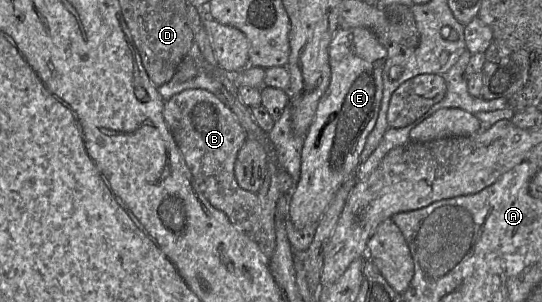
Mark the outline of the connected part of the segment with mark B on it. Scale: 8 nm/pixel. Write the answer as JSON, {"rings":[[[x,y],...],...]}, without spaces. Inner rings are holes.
{"rings":[[[192,88],[166,101],[163,117],[198,191],[236,227],[251,232],[259,215],[259,202],[257,194],[242,189],[235,178],[235,160],[247,133],[232,110],[217,95]]]}

